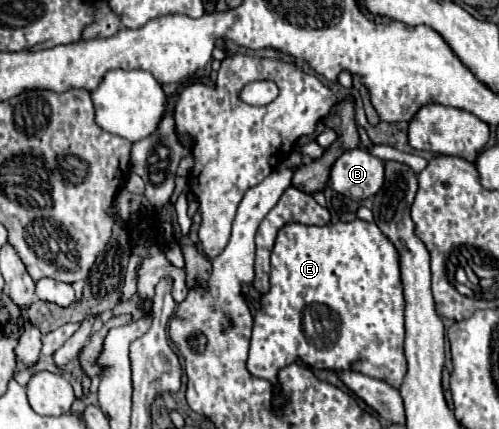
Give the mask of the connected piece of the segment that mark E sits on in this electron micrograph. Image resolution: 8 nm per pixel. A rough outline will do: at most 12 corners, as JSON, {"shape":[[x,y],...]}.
{"shape":[[374,222],[288,224],[248,370],[398,388],[400,256]]}

